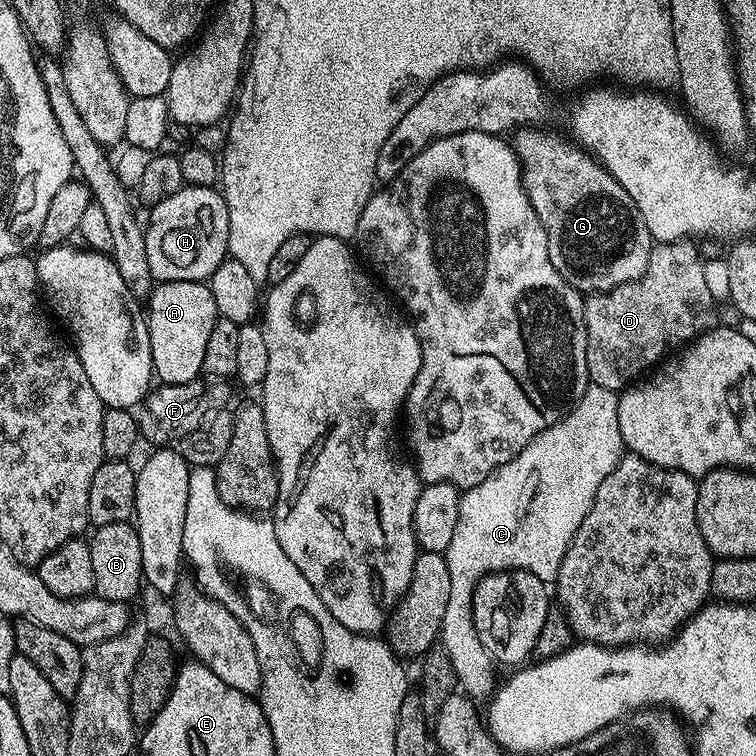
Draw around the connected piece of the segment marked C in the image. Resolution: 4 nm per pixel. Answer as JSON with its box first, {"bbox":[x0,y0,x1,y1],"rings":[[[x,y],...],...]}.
{"bbox":[438,383,626,702],"rings":[[[589,383],[588,389],[575,406],[554,426],[542,430],[513,460],[494,470],[478,486],[467,489],[461,495],[458,506],[458,526],[454,528],[454,538],[444,551],[446,567],[450,570],[450,599],[446,605],[446,615],[442,617],[442,626],[438,637],[444,652],[453,663],[459,680],[459,687],[473,701],[484,702],[495,693],[497,665],[492,656],[482,646],[478,630],[474,630],[472,617],[472,595],[483,576],[490,572],[529,572],[534,574],[546,586],[558,578],[558,570],[578,526],[586,518],[592,505],[598,486],[618,466],[620,457],[626,449],[622,434],[618,430],[619,395],[606,386]]]}

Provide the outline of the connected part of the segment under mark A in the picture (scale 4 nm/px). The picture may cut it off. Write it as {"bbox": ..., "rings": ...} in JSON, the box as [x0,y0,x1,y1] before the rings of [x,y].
{"bbox":[146,280,217,384],"rings":[[[199,280],[160,282],[153,287],[146,297],[146,319],[152,370],[160,384],[185,384],[203,373],[202,358],[206,354],[206,342],[217,318],[214,294],[207,283]]]}

